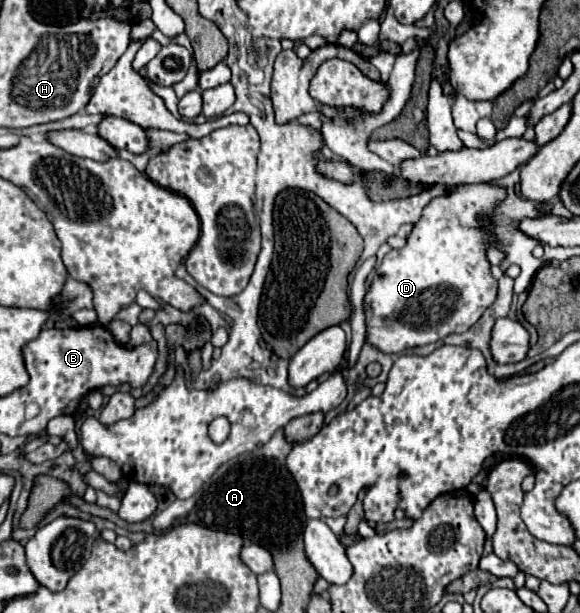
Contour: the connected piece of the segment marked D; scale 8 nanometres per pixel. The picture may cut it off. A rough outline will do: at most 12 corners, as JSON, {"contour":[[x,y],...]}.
{"contour":[[507,189],[431,199],[363,299],[385,355],[471,329],[497,299]]}

